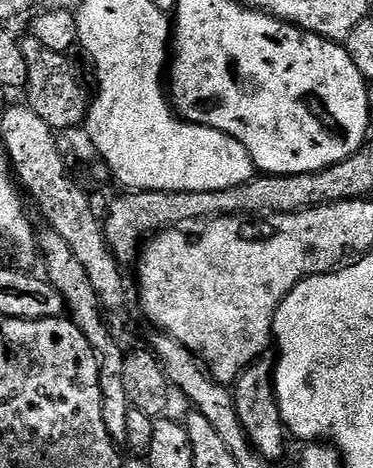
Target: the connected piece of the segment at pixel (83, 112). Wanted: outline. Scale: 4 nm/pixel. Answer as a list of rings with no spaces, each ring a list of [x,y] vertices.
[[[32,35],[22,36],[20,45],[27,63],[27,79],[23,95],[29,108],[54,131],[80,126],[89,112],[90,102],[87,97],[85,101],[85,93],[81,90],[72,67],[69,66],[70,58],[59,51],[51,51],[51,47],[43,47],[43,43],[39,43],[39,39],[35,39]]]

